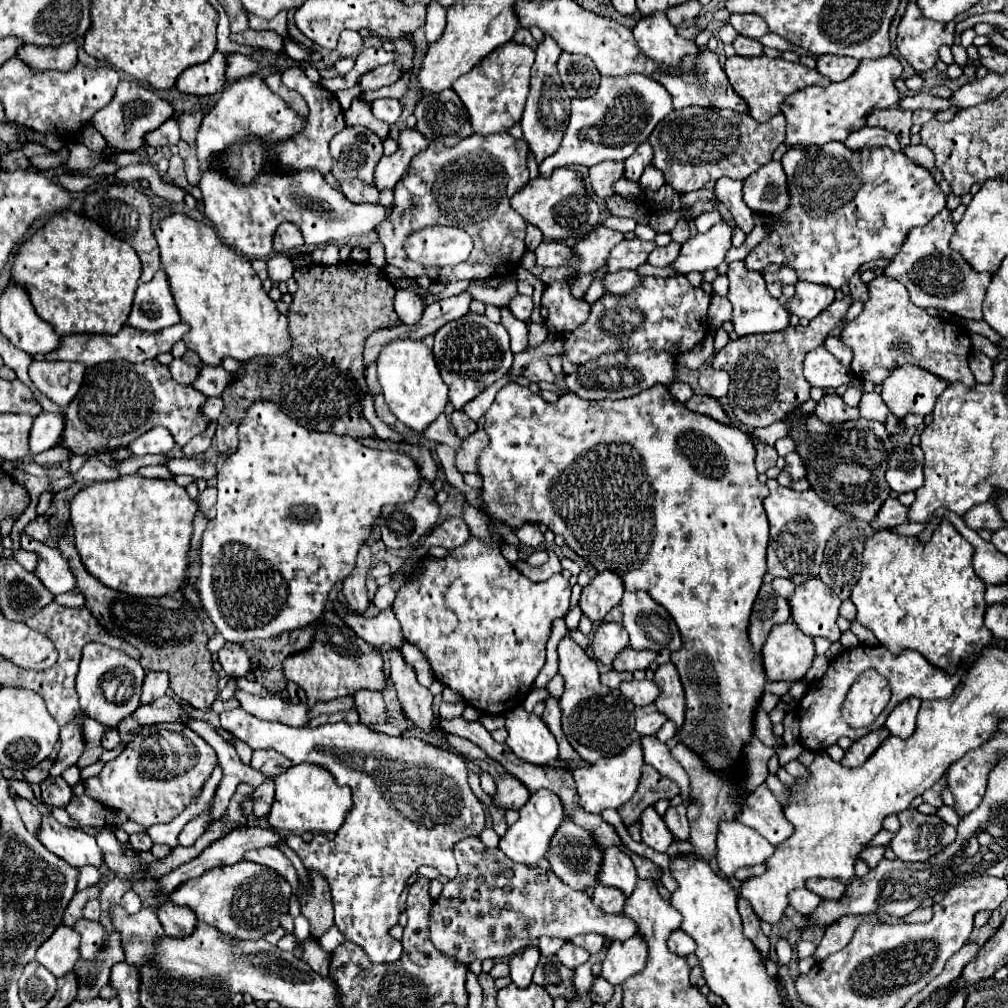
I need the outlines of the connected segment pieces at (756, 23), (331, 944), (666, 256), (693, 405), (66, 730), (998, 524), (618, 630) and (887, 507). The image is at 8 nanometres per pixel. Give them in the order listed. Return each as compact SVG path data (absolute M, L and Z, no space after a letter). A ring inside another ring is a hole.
M730 15L730 25L750 39L758 39L768 33L768 25L760 15Z
M332 925L332 927L330 927L330 931L328 931L324 937L320 937L318 941L320 941L320 945L322 945L326 951L330 951L330 953L332 953L340 943L344 943L344 941L346 941L346 937L336 929L336 925Z
M672 241L666 247L656 247L652 251L652 255L648 257L648 263L654 265L654 267L668 267L668 265L672 265L676 261L678 253L680 253L680 245Z
M692 395L688 401L686 401L686 407L696 411L696 413L702 413L702 415L708 415L724 425L730 425L730 419L728 415L724 413L724 409L720 407L720 403L714 399L714 397L708 397L708 395Z
M74 719L62 727L60 743L62 743L62 747L56 757L54 767L50 771L50 777L58 777L66 767L74 765L84 751L84 733L82 733L82 723L78 719Z
M988 501L988 503L980 503L976 507L972 507L966 515L964 521L970 529L978 531L978 529L990 529L990 531L998 531L1004 527L1004 519L998 511L998 507Z
M600 623L600 627L596 629L594 637L592 637L592 649L594 649L594 657L596 661L602 661L604 665L612 665L614 657L628 647L628 633L622 625L618 623Z
M888 497L882 503L880 511L876 513L876 517L874 517L874 521L870 525L872 525L874 531L878 531L878 529L892 529L892 527L896 527L900 523L906 523L908 521L906 515L908 515L908 507L904 507L898 499L890 499Z

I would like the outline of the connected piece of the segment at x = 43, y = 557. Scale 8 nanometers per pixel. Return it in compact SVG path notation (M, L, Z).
M24 531L20 533L20 549L38 553L40 561L36 567L36 575L54 595L76 589L76 577L68 565L68 559L64 559L58 549L30 539Z

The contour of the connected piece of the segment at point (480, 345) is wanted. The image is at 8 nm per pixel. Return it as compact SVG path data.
M466 313L464 317L450 321L440 331L436 331L432 353L440 375L450 389L450 403L458 411L462 411L468 401L472 401L494 381L504 377L510 371L514 359L506 329L492 323L486 315L476 313Z

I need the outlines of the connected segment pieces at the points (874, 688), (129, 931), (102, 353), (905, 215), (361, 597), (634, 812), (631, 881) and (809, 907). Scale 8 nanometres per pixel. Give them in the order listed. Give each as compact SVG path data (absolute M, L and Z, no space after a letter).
M868 669L850 687L840 707L842 719L854 729L868 727L888 705L890 695L888 681L876 669Z
M122 905L112 909L110 913L116 931L122 935L122 947L130 965L138 967L150 961L152 955L152 939L156 935L164 935L160 929L160 921L152 907L142 907L136 915L128 915Z
M176 323L176 325L162 329L162 331L156 331L156 333L146 333L146 331L132 329L130 325L124 325L116 335L82 333L82 335L62 337L64 345L60 349L56 349L56 353L48 353L48 357L34 357L34 359L78 361L78 363L84 363L84 365L98 365L98 363L116 361L116 359L124 359L124 361L130 361L130 363L144 363L146 359L154 359L158 353L168 353L172 349L172 345L184 337L184 333L188 333L186 323Z
M832 141L822 145L822 149L788 149L782 157L782 167L788 177L792 205L780 213L780 217L772 217L768 237L744 259L746 267L752 271L762 273L770 263L780 267L788 265L798 273L798 279L840 289L848 285L862 263L892 259L902 247L908 231L926 225L946 205L946 197L930 171L912 163L902 151L896 153L888 147L852 151L844 143Z
M364 545L364 549L360 549L358 553L358 563L354 573L342 583L342 593L348 601L348 607L356 613L366 613L366 609L370 607L370 599L368 599L368 589L366 589L366 575L370 571L372 565L372 553L370 547Z
M644 765L642 779L634 797L620 807L618 815L622 817L622 823L628 827L628 825L634 825L636 819L640 819L646 807L650 807L658 799L672 799L672 797L676 797L676 785L660 777L660 773L656 773L656 769L652 769L650 765Z
M612 847L602 853L602 865L598 873L598 885L616 887L624 895L632 895L636 887L636 867L632 865L632 859L622 853L620 849Z
M794 889L794 891L788 893L788 901L790 901L790 905L792 905L798 913L808 915L808 913L812 913L812 911L816 909L816 905L820 905L822 899L816 897L816 893L812 893L812 891L808 891L808 889Z

